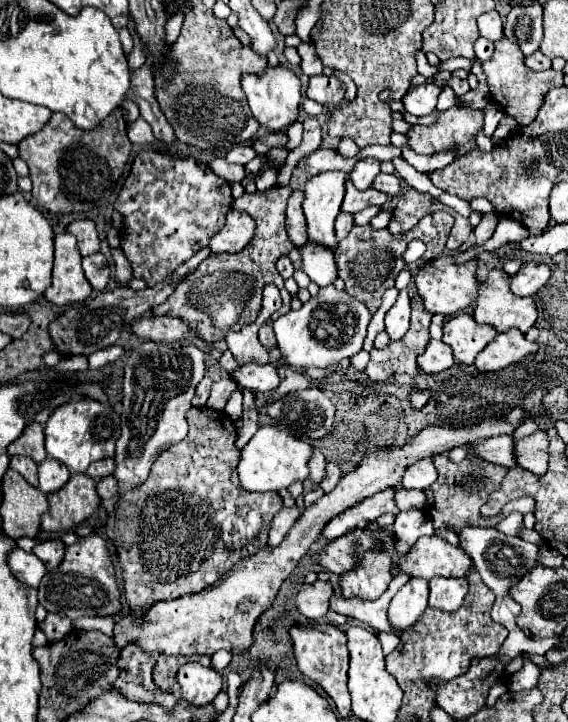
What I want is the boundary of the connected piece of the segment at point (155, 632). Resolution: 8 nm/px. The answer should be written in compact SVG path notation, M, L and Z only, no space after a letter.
M485 420L471 428L443 428L443 426L429 426L421 430L409 444L401 448L377 450L369 452L365 460L349 474L345 474L339 484L317 500L311 508L305 510L303 516L295 520L291 530L287 532L285 540L277 548L263 548L251 558L243 558L235 564L223 578L215 584L205 588L199 594L187 594L175 600L157 602L147 608L145 618L127 616L115 624L115 644L123 648L129 642L137 642L147 652L165 652L165 654L215 654L217 650L227 650L231 654L243 654L253 642L253 626L261 612L265 612L271 602L275 600L281 582L295 570L297 562L305 556L309 546L319 538L323 528L331 518L341 514L343 510L355 506L367 496L381 492L385 488L399 488L403 478L403 468L419 462L421 458L431 458L435 454L443 454L455 446L471 444L475 440L483 440L497 434L511 434L515 426L507 424L505 420Z

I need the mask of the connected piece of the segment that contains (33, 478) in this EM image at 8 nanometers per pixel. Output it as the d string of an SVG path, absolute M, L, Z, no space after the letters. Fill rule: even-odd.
M13 456L11 458L11 468L17 470L31 486L39 486L39 478L37 478L37 464L31 458L23 458L23 456Z

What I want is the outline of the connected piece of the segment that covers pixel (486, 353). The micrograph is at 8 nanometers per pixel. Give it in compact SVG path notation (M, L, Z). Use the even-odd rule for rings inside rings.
M507 330L497 334L495 340L489 342L483 352L479 352L479 356L475 358L475 366L481 372L501 370L537 350L539 350L537 342L527 340L525 334L521 334L519 330Z

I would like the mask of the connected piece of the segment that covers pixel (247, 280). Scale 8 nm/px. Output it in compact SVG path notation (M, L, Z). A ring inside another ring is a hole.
M273 186L265 192L255 192L255 194L243 194L241 198L237 198L233 202L233 208L247 212L255 222L257 222L257 232L251 240L251 244L247 244L245 250L241 250L239 254L211 254L207 260L203 260L195 272L191 272L185 278L191 280L183 280L187 284L181 284L175 292L175 308L169 308L169 304L161 304L153 308L155 316L177 316L177 318L185 318L187 310L195 310L195 300L193 296L203 292L203 340L223 340L225 334L229 330L241 330L247 324L253 324L257 314L261 312L261 290L265 284L273 282L277 284L277 288L281 290L283 302L289 304L291 302L291 294L285 290L285 280L279 276L275 262L279 260L279 256L289 254L295 246L291 244L287 230L285 230L285 208L287 208L287 200L291 196L291 188L289 186ZM243 308L245 308L245 322L243 322Z

